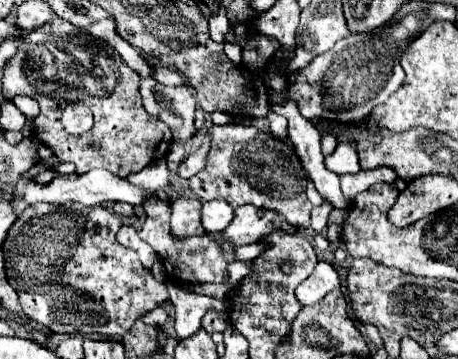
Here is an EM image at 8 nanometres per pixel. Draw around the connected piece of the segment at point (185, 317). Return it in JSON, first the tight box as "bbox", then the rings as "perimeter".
{"bbox":[169,282,225,338],"perimeter":[[[169,282],[169,294],[175,308],[175,330],[179,338],[189,338],[201,330],[201,314],[205,314],[207,308],[225,310],[225,304],[219,300],[187,292],[175,282]]]}

